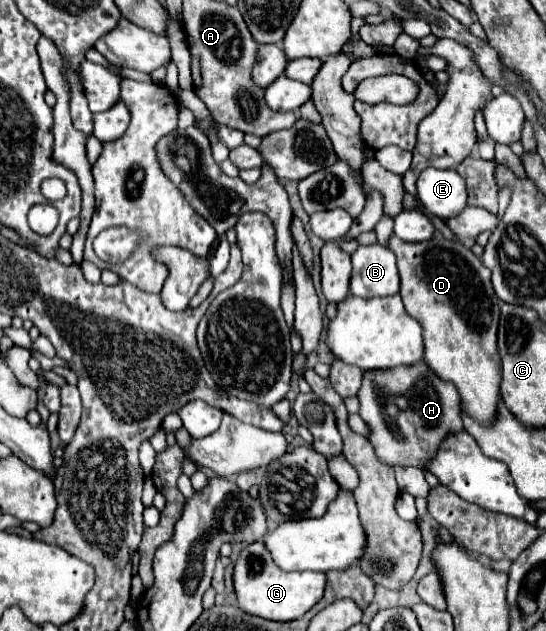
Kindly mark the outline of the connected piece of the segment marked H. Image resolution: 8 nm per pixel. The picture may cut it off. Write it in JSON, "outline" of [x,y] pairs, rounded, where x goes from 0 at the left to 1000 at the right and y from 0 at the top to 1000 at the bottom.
{"outline":[[[780,575],[758,582],[722,582],[722,588],[670,588],[663,601],[659,661],[678,677],[678,702],[689,721],[714,737],[773,740],[773,724],[802,708],[802,696],[817,683],[842,683],[846,661],[839,645],[839,620],[824,607],[810,607]]]}

